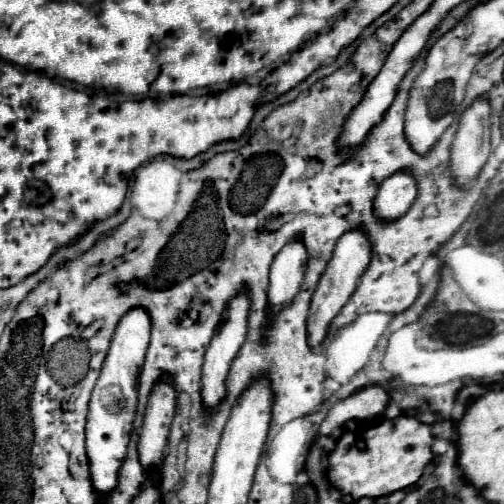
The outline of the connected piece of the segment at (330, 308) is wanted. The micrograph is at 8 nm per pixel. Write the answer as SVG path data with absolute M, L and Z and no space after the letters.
M359 229L347 231L337 241L337 247L333 251L333 259L327 263L327 269L325 269L325 273L319 279L319 285L317 285L317 289L313 293L311 307L309 307L307 329L309 329L309 345L311 345L311 349L319 349L321 347L321 343L323 343L323 339L325 339L329 327L331 327L331 321L341 311L341 307L349 301L351 293L357 287L359 277L363 275L363 271L369 265L369 259L371 259L371 243L367 241L363 231L359 231Z

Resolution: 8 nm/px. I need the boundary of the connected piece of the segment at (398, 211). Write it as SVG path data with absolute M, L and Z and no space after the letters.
M399 171L379 185L379 193L373 201L373 213L381 221L395 221L403 217L403 213L407 213L415 197L417 197L415 179L409 173Z

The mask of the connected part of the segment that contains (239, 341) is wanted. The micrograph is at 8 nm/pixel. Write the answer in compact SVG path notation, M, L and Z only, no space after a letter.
M239 293L235 299L229 301L229 307L223 315L223 321L219 323L207 353L205 353L205 363L203 363L203 377L201 377L201 397L203 397L203 409L215 409L223 397L227 395L225 389L225 379L229 373L229 365L233 361L233 357L237 355L237 351L241 349L245 337L247 337L247 313L249 313L249 299L245 293Z

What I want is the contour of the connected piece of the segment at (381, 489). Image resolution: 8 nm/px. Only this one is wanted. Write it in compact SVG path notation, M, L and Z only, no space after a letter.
M409 415L385 419L379 425L367 429L361 437L345 433L335 451L329 455L329 479L343 493L361 497L383 497L419 481L425 465L433 461L431 453L433 435L431 427Z

